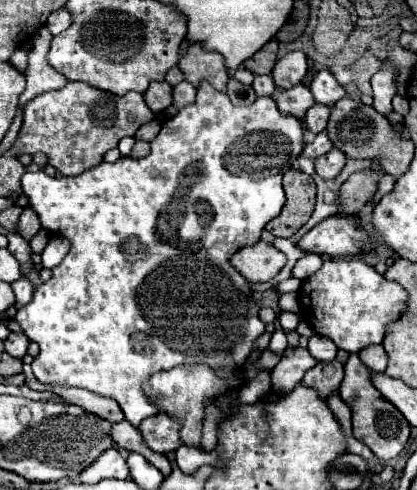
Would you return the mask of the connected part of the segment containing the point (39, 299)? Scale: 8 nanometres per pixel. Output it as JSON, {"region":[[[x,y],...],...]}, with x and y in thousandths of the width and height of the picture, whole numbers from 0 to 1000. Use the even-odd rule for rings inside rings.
{"region":[[[484,167],[484,176],[475,180],[475,192],[470,192],[470,212],[436,220],[422,237],[412,237],[408,245],[398,245],[388,253],[388,265],[360,290],[360,314],[350,322],[321,327],[312,318],[302,318],[302,322],[293,318],[273,335],[245,331],[216,347],[201,347],[187,359],[134,363],[134,359],[106,355],[106,347],[62,351],[53,359],[53,392],[67,400],[67,424],[77,424],[91,437],[106,469],[125,473],[129,482],[153,482],[168,490],[168,514],[134,547],[125,547],[125,567],[115,576],[106,576],[96,588],[86,588],[82,608],[62,624],[43,629],[43,637],[38,637],[38,657],[53,665],[58,682],[96,706],[96,722],[77,739],[82,767],[96,780],[144,780],[153,788],[206,792],[225,804],[269,812],[293,833],[302,857],[331,873],[331,865],[341,857],[350,857],[379,841],[374,829],[365,829],[341,800],[341,776],[350,767],[360,767],[365,759],[408,755],[432,743],[475,743],[475,739],[499,743],[523,759],[528,755],[552,759],[561,751],[576,751],[590,739],[590,727],[604,718],[609,694],[633,678],[633,657],[619,649],[624,624],[614,616],[600,620],[604,596],[590,596],[590,649],[585,645],[523,645],[523,576],[518,576],[518,563],[504,555],[508,535],[499,527],[499,510],[513,498],[532,498],[532,506],[542,506],[542,514],[532,514],[532,531],[523,531],[523,547],[532,547],[532,555],[542,555],[542,563],[552,563],[552,571],[561,571],[561,580],[571,580],[571,588],[590,588],[590,571],[556,547],[552,522],[585,502],[614,498],[624,490],[624,473],[638,461],[638,453],[647,453],[652,445],[662,445],[671,437],[671,429],[686,412],[681,388],[676,388],[676,359],[691,347],[695,331],[724,314],[724,298],[729,298],[724,249],[705,237],[676,237],[662,220],[657,200],[619,200],[600,216],[561,216],[552,208],[547,192],[513,184],[499,167]]]}

